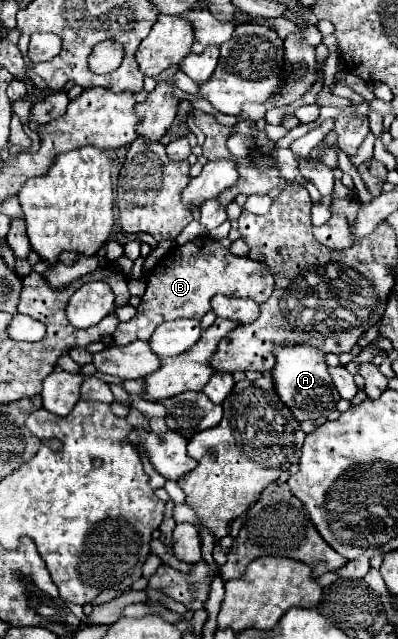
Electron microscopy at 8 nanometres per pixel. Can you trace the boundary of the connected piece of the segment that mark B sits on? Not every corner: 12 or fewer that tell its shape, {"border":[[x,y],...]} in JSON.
{"border":[[214,238],[166,254],[114,344],[150,340],[168,320],[210,310],[216,294],[274,292],[266,264]]}

